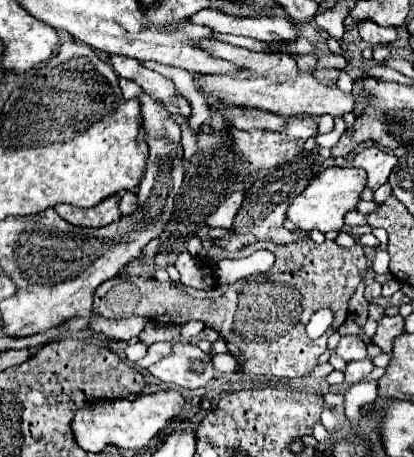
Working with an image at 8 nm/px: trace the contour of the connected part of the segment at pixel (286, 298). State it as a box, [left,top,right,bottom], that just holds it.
[94,239,368,379]

